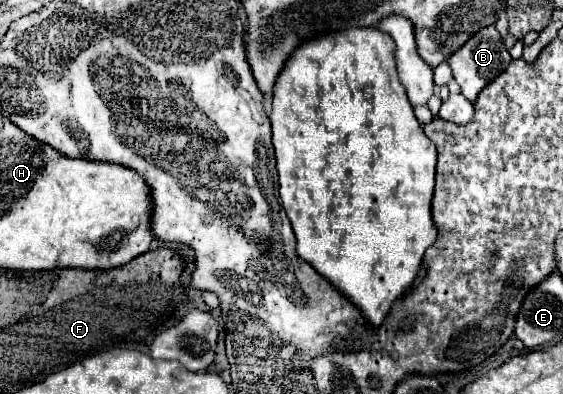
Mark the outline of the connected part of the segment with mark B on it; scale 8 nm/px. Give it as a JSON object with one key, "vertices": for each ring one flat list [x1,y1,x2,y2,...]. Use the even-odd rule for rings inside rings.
{"vertices":[[486,26,484,30,476,32,456,54,448,58,448,64,452,66,452,72,454,72,454,80,460,84,462,94,470,102,474,102,478,94,490,84,490,78,498,78,498,74,502,74,510,62,512,62,512,56,504,48,502,36,494,26]]}

